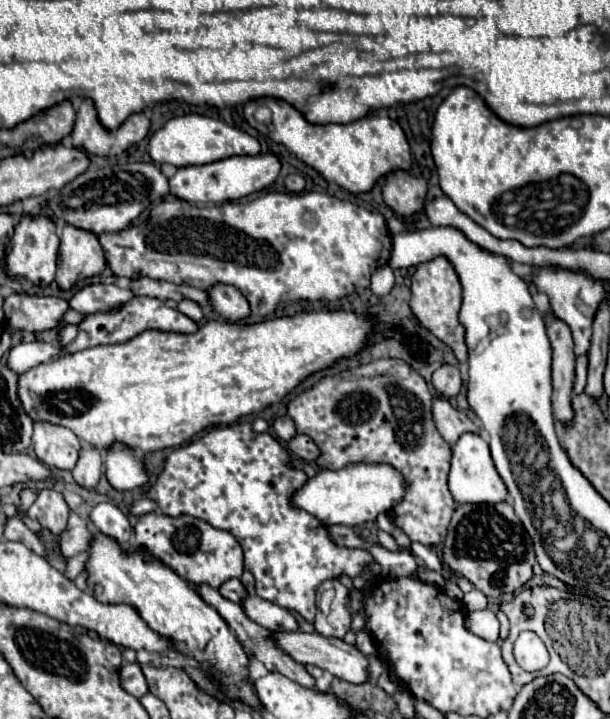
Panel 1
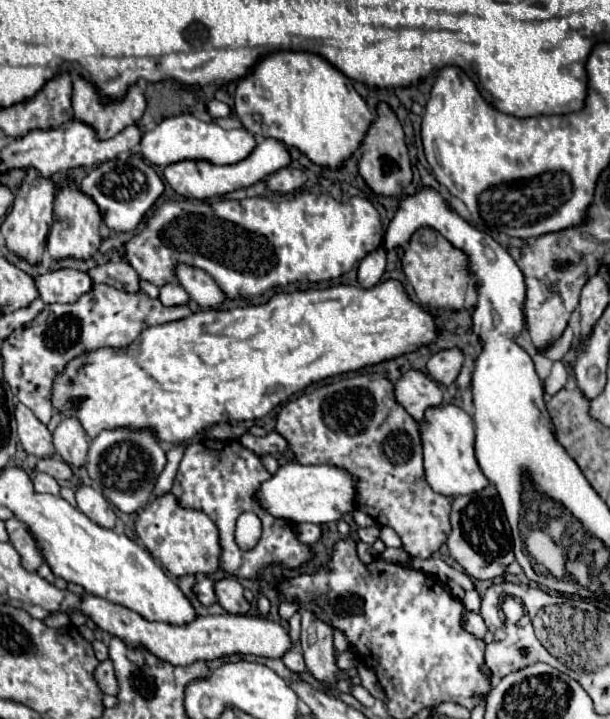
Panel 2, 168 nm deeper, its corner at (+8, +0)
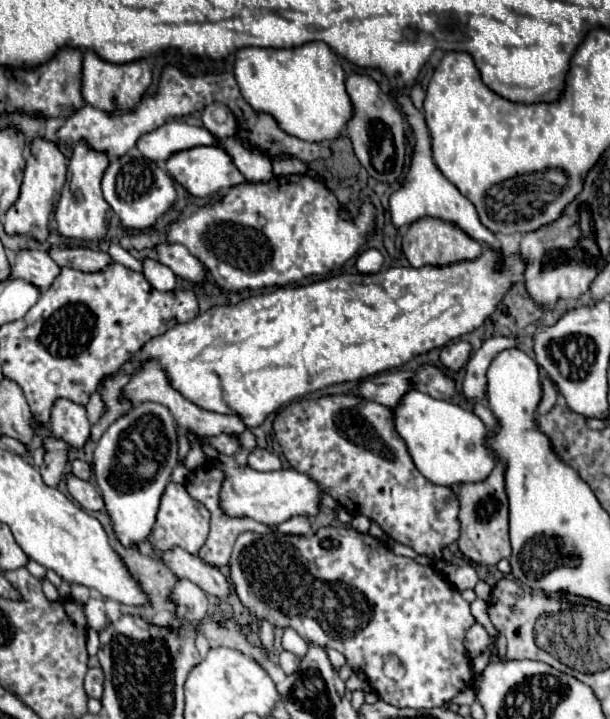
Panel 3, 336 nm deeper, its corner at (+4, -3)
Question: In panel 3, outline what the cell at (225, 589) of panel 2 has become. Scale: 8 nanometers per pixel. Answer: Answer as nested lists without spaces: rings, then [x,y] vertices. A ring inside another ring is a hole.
[[[181,548],[159,554],[163,562],[179,576],[195,582],[205,594],[211,594],[219,600],[227,600],[231,594],[231,584],[227,576],[211,564],[205,564],[199,556],[191,556]]]

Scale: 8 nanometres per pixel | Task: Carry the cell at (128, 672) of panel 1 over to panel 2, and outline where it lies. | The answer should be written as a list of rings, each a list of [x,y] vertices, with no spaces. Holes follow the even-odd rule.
[[[109,659],[101,661],[93,675],[95,675],[95,681],[97,681],[99,689],[105,695],[117,695],[117,679],[113,677],[113,663]]]

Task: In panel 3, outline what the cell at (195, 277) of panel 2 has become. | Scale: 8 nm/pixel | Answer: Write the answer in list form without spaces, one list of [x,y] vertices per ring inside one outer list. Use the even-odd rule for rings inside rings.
[[[159,244],[157,254],[159,254],[159,262],[169,266],[185,282],[201,286],[207,280],[203,264],[195,256],[191,256],[185,246],[181,246],[181,244]]]

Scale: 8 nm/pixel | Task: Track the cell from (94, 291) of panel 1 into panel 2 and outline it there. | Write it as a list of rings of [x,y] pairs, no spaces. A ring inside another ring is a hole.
[[[57,269],[45,275],[37,275],[35,287],[39,291],[39,299],[45,303],[69,303],[77,301],[85,289],[91,285],[91,277],[77,269]]]

